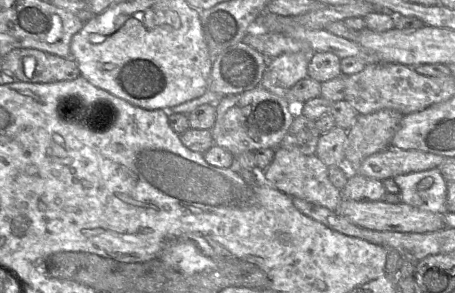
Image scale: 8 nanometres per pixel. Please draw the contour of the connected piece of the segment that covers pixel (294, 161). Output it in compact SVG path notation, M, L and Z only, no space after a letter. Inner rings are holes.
M277 147L272 162L261 174L261 180L290 197L303 199L331 211L337 211L343 201L342 192L332 184L328 177L328 167L315 154L304 155Z

